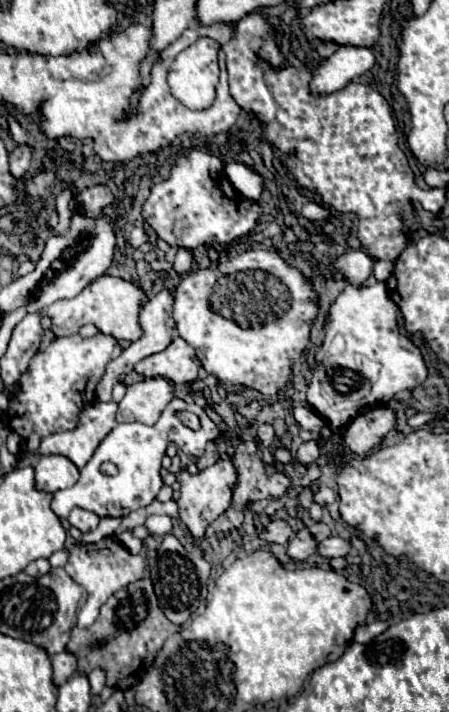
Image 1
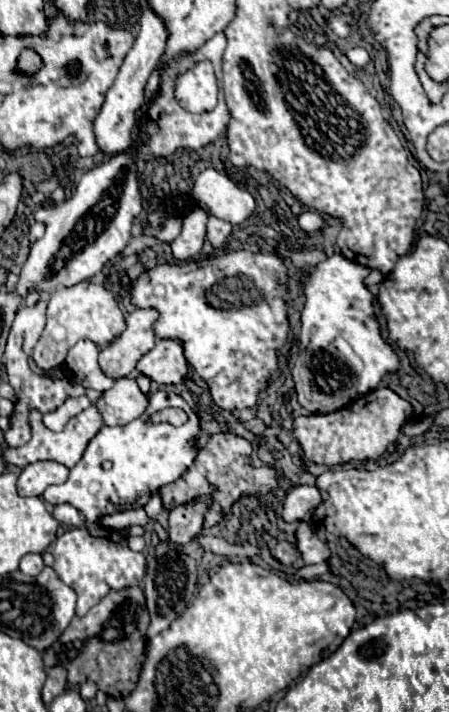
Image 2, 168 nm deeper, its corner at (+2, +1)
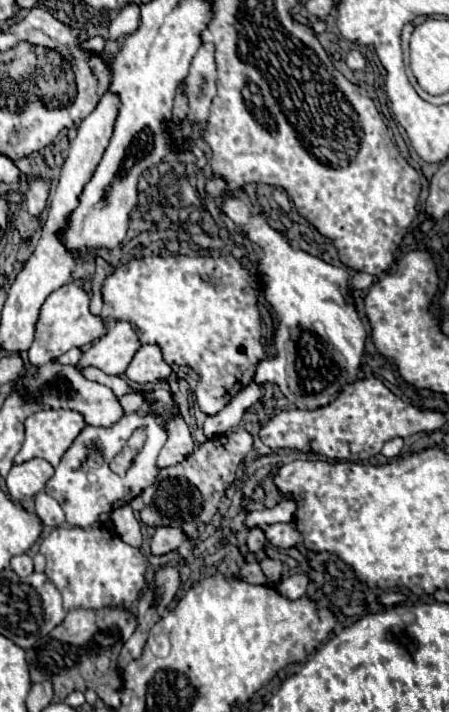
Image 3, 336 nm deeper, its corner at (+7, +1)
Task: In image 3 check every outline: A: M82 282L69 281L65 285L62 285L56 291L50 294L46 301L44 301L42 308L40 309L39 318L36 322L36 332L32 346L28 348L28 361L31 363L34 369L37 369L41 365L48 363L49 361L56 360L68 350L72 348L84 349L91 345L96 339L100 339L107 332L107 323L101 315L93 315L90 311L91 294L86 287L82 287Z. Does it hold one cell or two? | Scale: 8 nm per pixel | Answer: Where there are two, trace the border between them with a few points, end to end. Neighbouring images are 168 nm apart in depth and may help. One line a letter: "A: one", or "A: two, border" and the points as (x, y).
A: one

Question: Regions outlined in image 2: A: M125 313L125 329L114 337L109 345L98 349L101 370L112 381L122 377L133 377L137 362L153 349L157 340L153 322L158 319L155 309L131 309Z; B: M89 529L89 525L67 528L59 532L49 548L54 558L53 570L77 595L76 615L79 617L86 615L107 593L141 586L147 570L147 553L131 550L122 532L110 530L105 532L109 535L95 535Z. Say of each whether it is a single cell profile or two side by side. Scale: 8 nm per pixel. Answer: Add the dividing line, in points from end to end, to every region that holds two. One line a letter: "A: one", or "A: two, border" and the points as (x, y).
A: one
B: one

